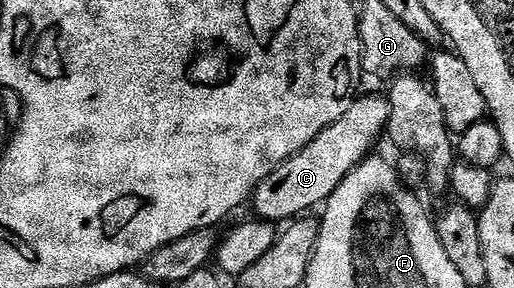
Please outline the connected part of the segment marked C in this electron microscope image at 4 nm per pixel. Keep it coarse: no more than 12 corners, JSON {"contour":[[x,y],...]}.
{"contour":[[382,95],[350,106],[256,186],[254,215],[326,205],[386,133]]}

